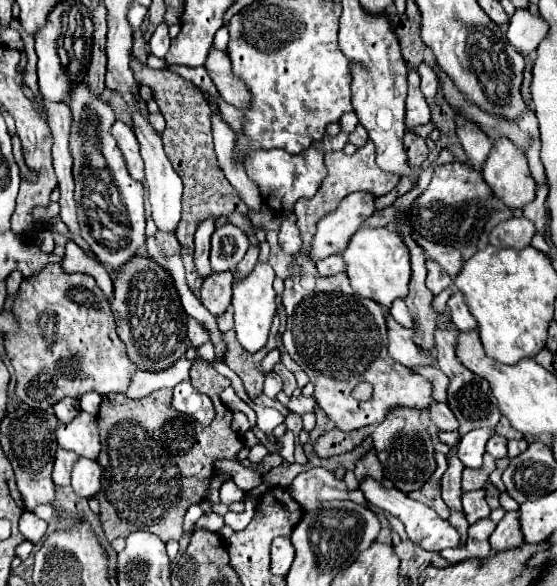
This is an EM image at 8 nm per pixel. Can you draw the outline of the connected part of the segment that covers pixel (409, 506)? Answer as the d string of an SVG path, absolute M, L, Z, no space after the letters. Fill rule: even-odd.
M364 478L364 482L358 482L358 484L360 484L358 488L364 492L364 496L370 504L374 504L374 506L378 506L378 508L382 508L382 510L386 510L392 516L402 520L402 524L406 526L406 534L408 534L410 542L414 542L420 548L430 550L430 552L440 552L444 548L458 548L460 546L458 530L454 526L450 526L448 520L442 520L432 508L408 498L404 492L400 492L396 488L386 488L384 484L376 482L374 478Z

